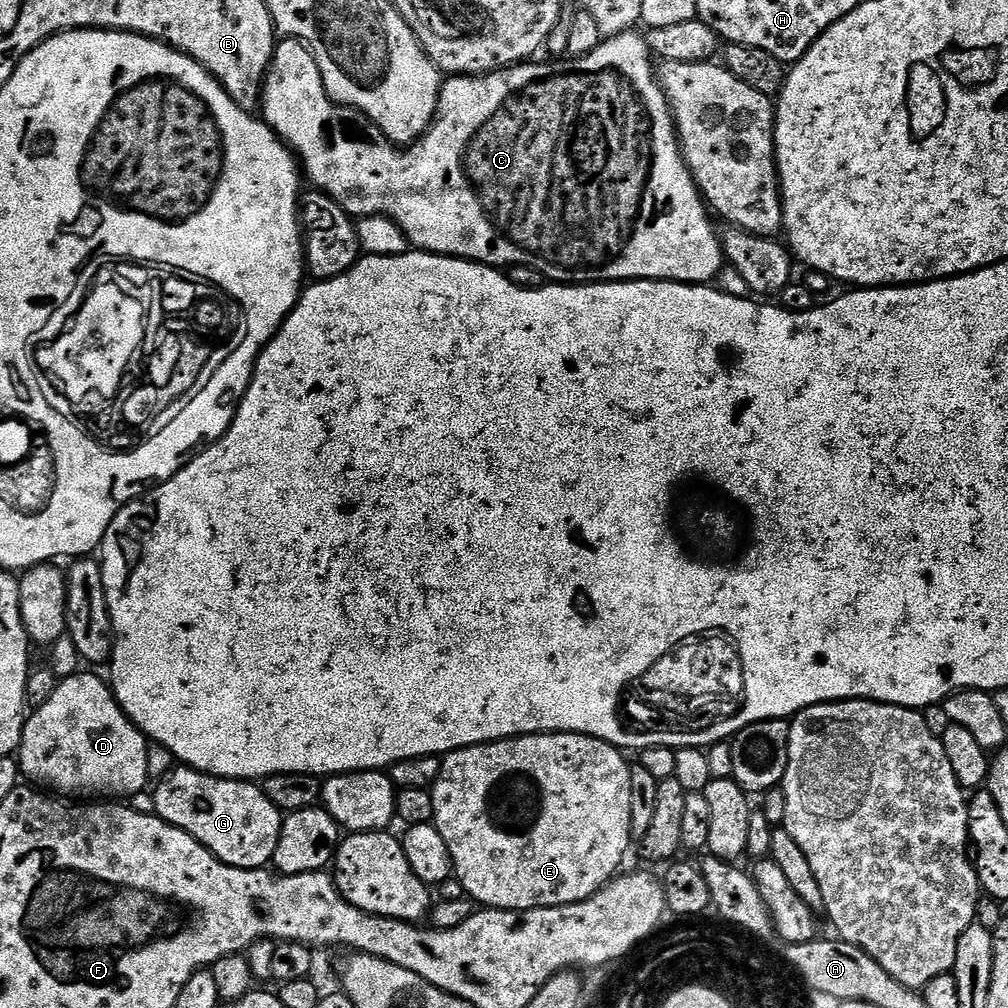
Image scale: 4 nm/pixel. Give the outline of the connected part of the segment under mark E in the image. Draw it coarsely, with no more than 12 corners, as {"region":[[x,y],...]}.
{"region":[[580,732],[447,753],[465,897],[577,904],[633,843],[627,755]]}

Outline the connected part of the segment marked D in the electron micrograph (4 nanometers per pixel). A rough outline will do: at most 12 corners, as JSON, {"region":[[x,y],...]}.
{"region":[[95,671],[25,719],[21,773],[61,797],[149,787],[150,741]]}

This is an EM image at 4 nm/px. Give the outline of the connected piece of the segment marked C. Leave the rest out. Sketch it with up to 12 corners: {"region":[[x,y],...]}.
{"region":[[284,38],[262,119],[421,252],[725,267],[647,39],[440,85],[403,150]]}

